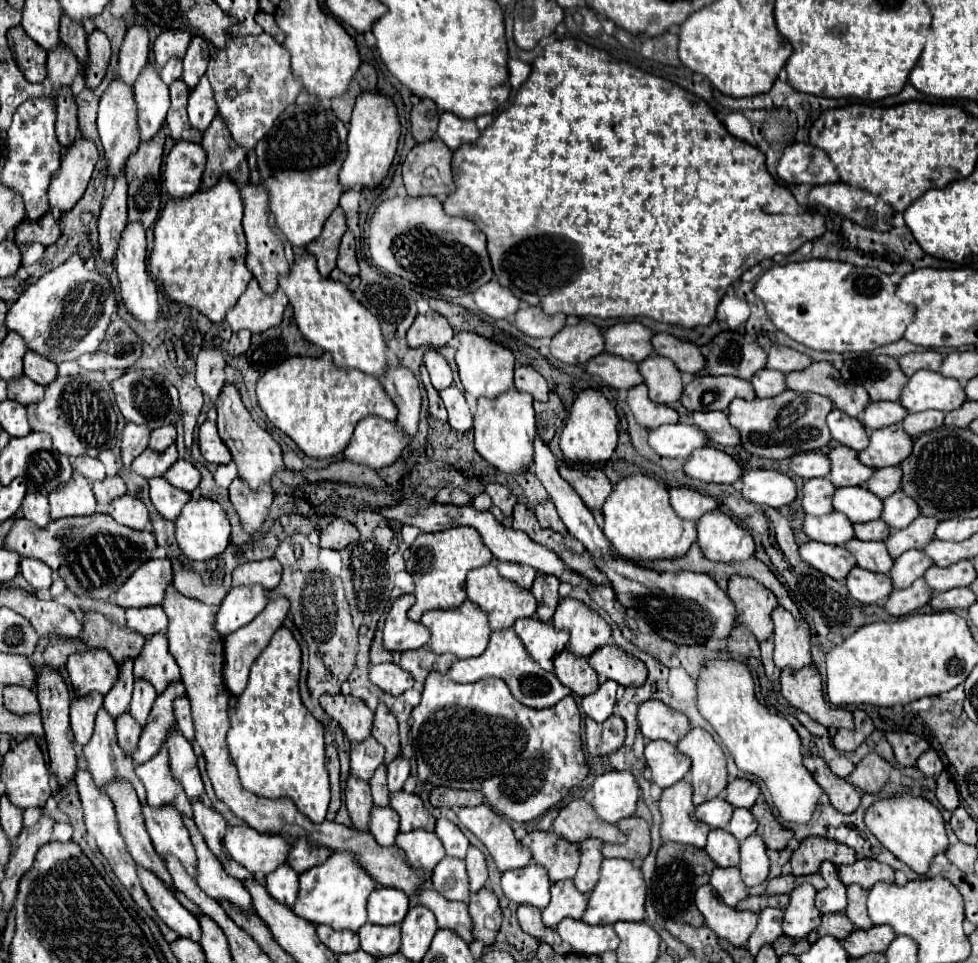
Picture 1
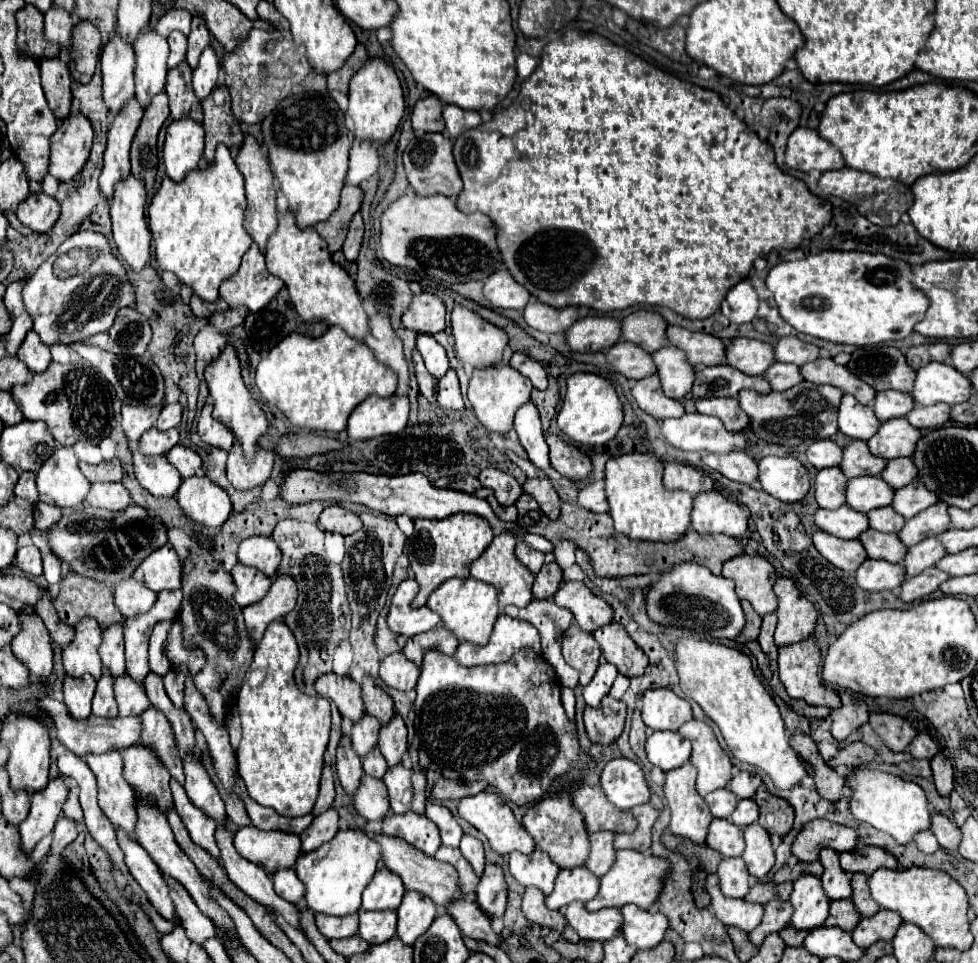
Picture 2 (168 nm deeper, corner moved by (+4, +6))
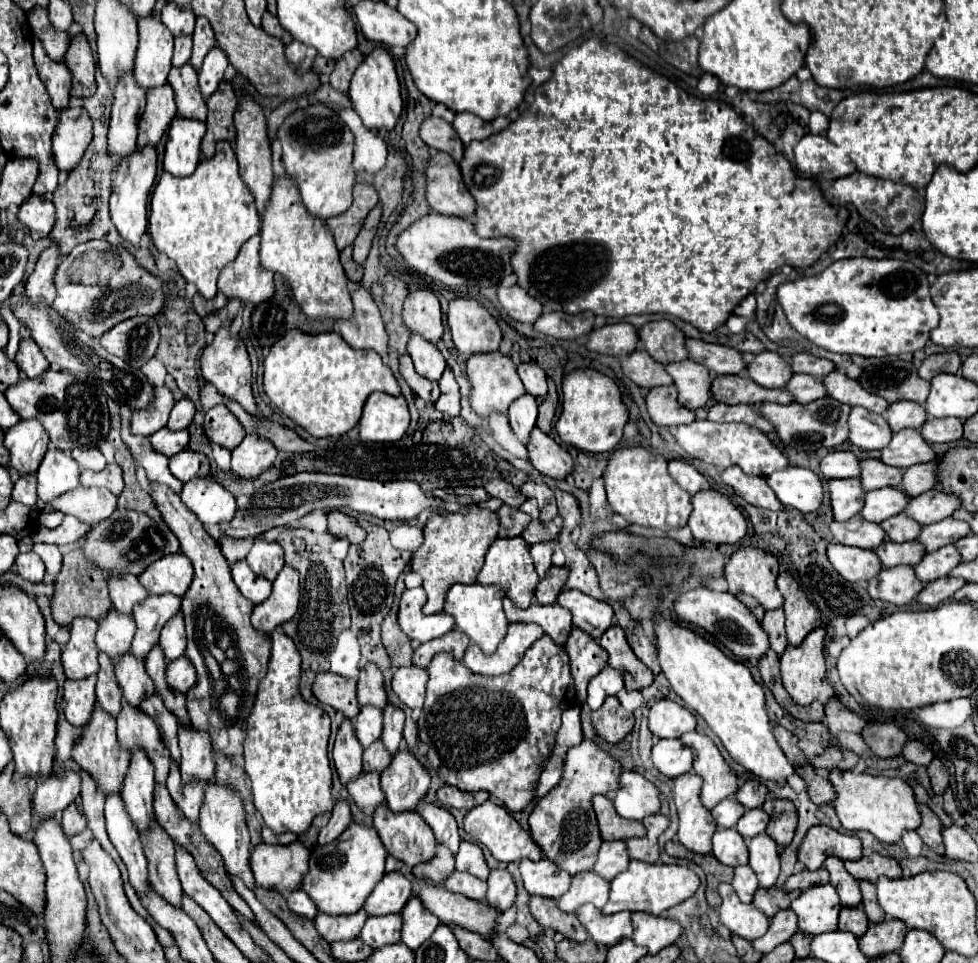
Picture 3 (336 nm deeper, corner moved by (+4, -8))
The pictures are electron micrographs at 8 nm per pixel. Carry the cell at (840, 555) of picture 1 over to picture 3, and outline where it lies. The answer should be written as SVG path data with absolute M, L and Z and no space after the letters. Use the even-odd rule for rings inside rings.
M828 544L828 558L838 574L848 582L860 582L874 578L882 566L874 550L852 548L844 544Z

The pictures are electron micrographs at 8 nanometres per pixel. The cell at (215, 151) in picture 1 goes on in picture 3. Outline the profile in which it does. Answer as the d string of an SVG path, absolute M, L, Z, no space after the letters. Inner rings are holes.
M220 82L218 90L208 98L208 130L202 138L202 154L206 158L214 156L214 146L218 140L234 142L234 112L238 98L230 82Z

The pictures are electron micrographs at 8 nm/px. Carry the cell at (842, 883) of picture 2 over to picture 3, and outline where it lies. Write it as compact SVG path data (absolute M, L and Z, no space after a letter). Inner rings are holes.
M830 856L826 858L824 868L830 872L830 884L838 890L842 906L858 906L862 902L860 882L846 872L844 862L836 856Z

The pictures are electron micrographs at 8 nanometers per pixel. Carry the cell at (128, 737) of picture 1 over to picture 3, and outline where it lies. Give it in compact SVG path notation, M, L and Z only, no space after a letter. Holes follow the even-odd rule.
M132 652L124 654L124 658L116 660L116 678L124 690L124 702L138 706L146 696L154 694L152 680L144 670L144 662L140 658L132 658Z

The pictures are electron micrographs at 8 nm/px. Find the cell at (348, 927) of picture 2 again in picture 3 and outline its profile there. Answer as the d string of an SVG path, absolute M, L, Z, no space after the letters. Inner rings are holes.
M358 910L356 914L342 914L342 916L318 912L318 916L314 918L314 924L316 924L316 930L328 942L336 942L336 940L356 938L360 934L366 918L368 918L368 914L364 910Z

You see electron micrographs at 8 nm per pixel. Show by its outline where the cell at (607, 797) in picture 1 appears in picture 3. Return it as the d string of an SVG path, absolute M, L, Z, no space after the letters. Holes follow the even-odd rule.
M622 772L614 806L616 812L628 820L644 820L660 810L660 790L640 772Z

